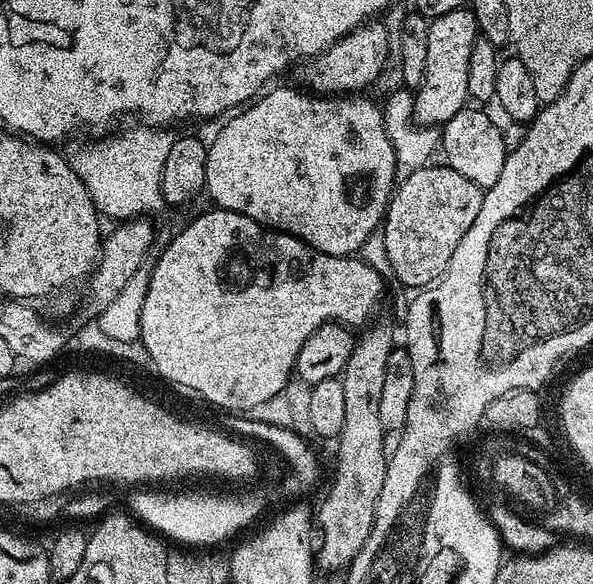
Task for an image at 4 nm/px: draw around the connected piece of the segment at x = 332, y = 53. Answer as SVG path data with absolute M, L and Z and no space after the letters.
M367 21L354 27L347 35L342 35L335 43L319 52L310 61L304 62L303 79L306 86L315 93L359 93L383 71L389 60L387 36L384 28Z

